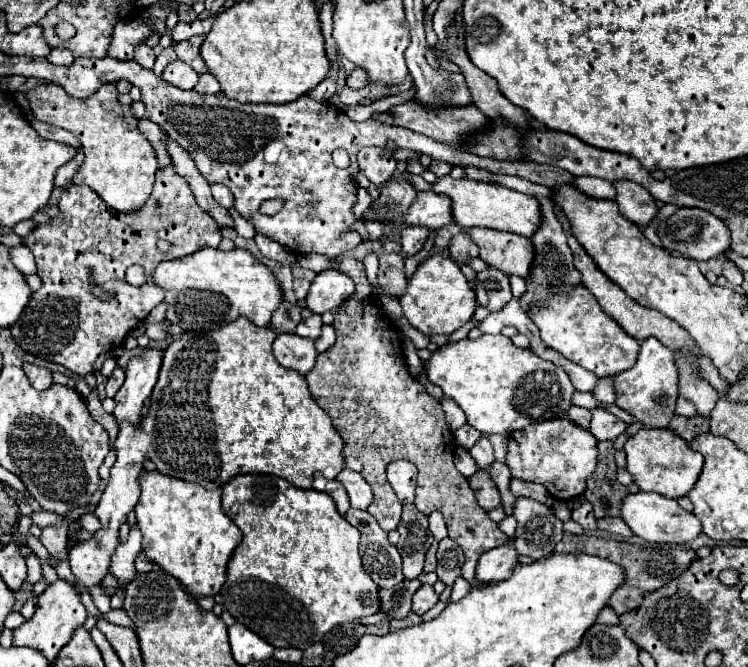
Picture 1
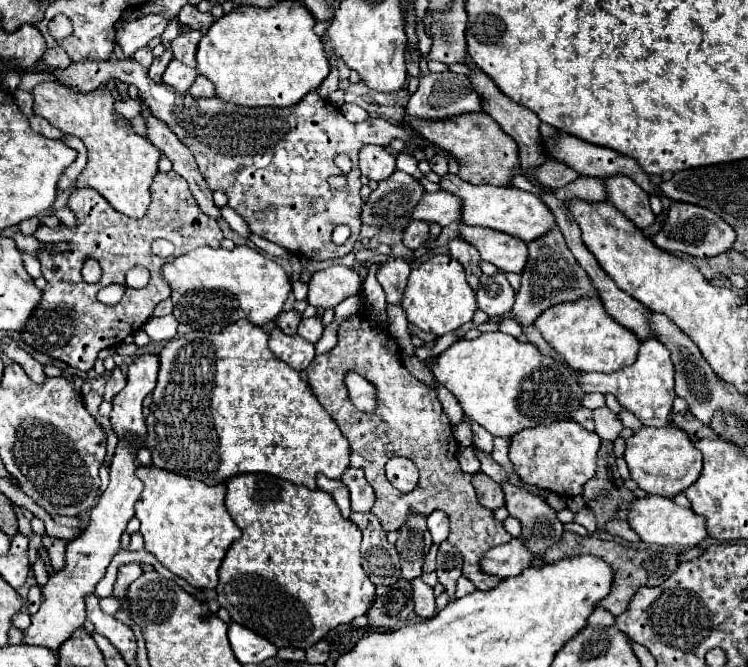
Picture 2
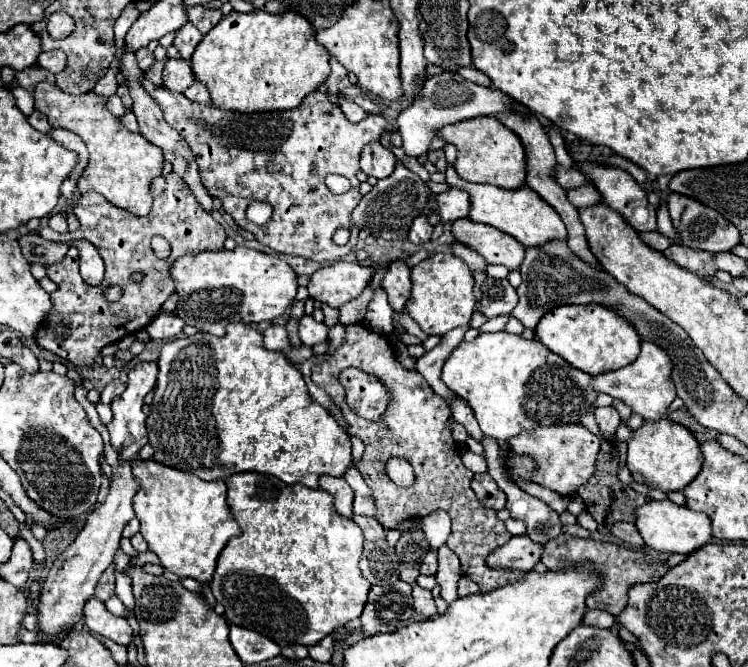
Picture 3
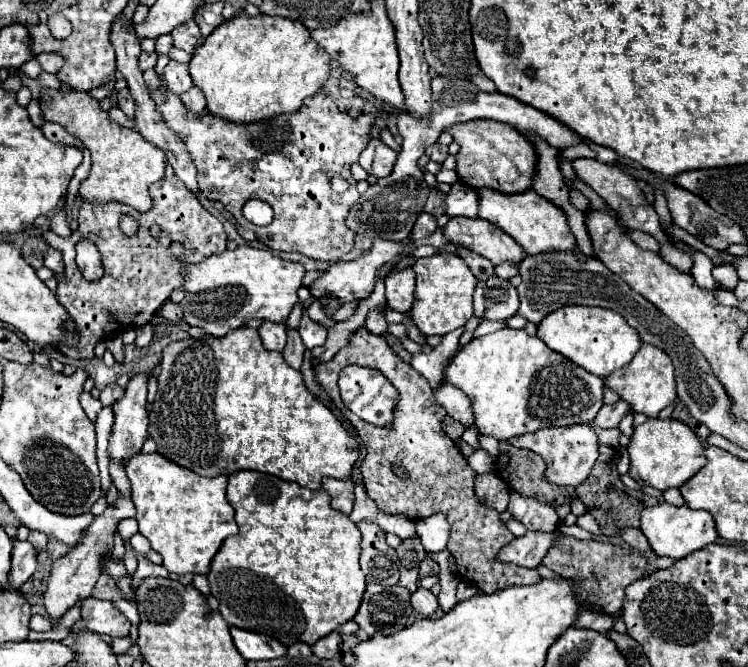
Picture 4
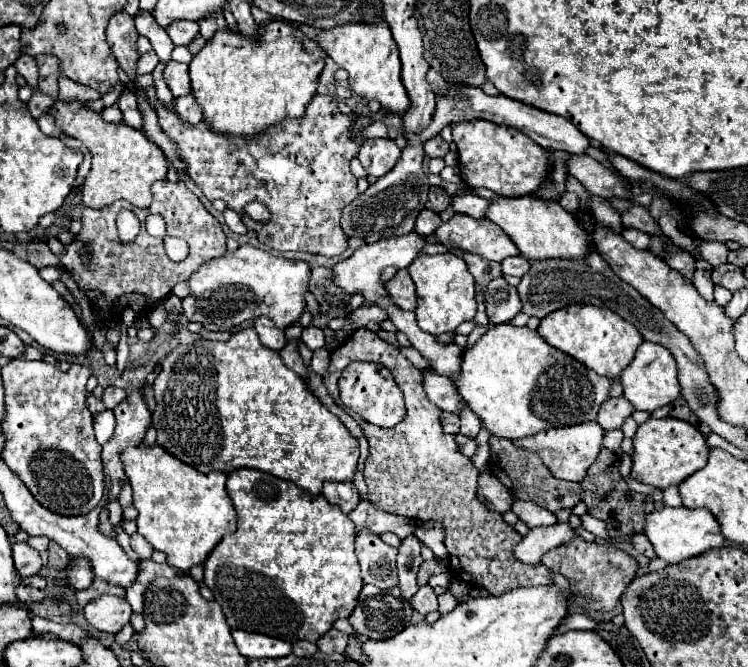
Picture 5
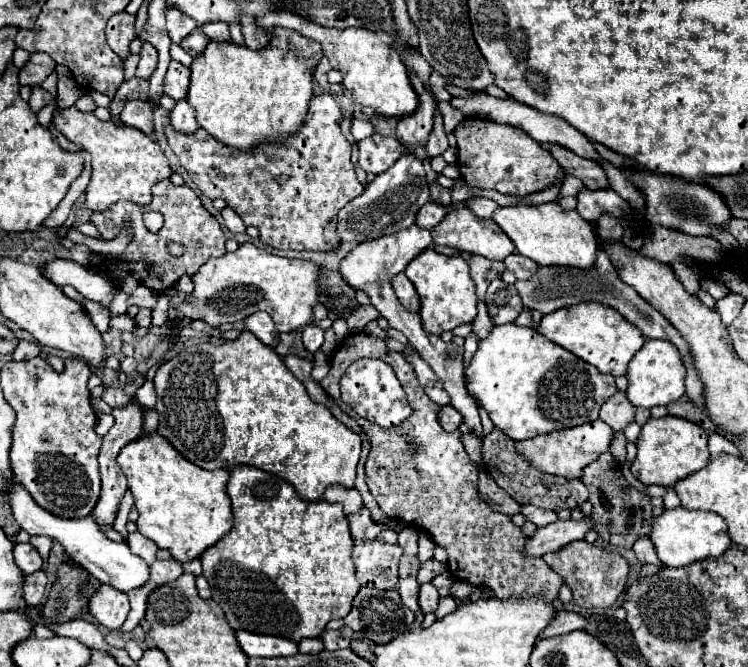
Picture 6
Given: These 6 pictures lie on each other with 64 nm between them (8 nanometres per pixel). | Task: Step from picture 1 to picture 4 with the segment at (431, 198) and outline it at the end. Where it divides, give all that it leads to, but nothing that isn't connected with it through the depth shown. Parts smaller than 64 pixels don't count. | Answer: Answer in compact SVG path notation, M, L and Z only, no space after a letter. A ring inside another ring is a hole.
M464 182L452 184L452 190L446 194L446 216L468 216L476 218L478 212L478 194L474 188L466 186Z

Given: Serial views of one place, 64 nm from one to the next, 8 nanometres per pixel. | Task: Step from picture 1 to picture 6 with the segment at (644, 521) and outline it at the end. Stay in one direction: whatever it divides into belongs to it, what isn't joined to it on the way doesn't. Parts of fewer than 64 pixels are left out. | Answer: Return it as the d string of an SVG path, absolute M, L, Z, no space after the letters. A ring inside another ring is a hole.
M664 508L662 514L652 518L652 532L648 536L656 548L656 554L664 566L686 566L704 558L718 558L730 548L732 540L728 538L728 526L718 514L704 510L686 510L686 508Z

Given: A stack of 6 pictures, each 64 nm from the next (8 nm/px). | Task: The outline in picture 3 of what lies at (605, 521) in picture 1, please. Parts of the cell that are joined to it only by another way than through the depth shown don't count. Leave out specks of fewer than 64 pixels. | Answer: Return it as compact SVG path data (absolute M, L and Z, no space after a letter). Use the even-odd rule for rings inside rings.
M616 522L616 524L612 524L612 534L618 536L620 540L632 544L632 546L638 546L638 548L644 546L644 540L642 540L642 536L640 536L640 532L636 530L634 524L628 524L628 522Z

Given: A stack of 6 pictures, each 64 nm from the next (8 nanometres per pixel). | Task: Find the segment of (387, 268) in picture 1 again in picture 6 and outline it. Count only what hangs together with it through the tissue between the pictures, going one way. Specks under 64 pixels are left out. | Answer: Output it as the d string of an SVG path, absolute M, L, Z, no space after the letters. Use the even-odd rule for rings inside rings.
M400 272L398 276L392 278L392 288L400 300L400 304L404 308L408 308L410 312L418 312L420 310L420 300L418 300L418 294L416 294L416 288L414 284L406 278L404 272Z

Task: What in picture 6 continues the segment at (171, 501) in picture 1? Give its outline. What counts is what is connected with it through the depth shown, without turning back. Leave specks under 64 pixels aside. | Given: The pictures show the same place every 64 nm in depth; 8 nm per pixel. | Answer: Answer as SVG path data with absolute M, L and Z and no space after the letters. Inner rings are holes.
M156 434L142 436L140 440L128 444L118 454L118 464L122 472L128 476L128 488L134 494L134 506L140 512L140 518L136 520L138 532L150 538L158 548L168 550L172 558L180 564L186 564L194 558L200 558L204 550L214 546L224 534L228 534L234 526L230 498L226 494L226 482L228 482L228 470L202 470L196 464L188 462L184 456L180 456L172 444Z

